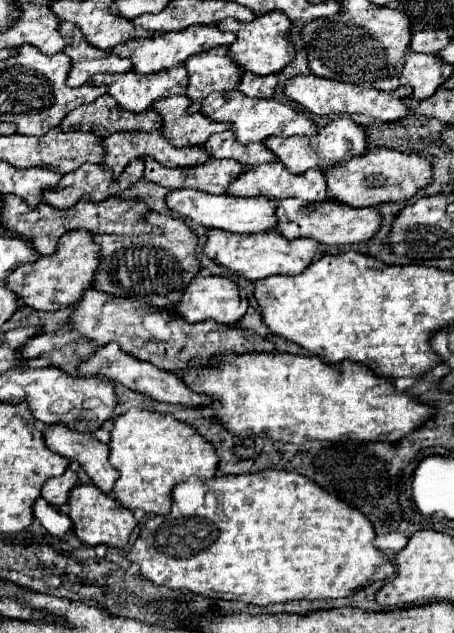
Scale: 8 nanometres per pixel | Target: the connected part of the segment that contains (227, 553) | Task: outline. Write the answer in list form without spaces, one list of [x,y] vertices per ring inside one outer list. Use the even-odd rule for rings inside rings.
[[[265,468],[231,478],[215,476],[205,480],[205,484],[205,502],[193,516],[183,516],[173,504],[171,514],[155,516],[145,522],[137,542],[127,554],[131,562],[141,566],[141,574],[157,586],[187,588],[207,598],[267,606],[297,598],[345,598],[372,582],[387,580],[395,574],[395,562],[373,544],[377,538],[373,522],[359,510],[353,510],[345,500],[317,486],[311,478]]]

